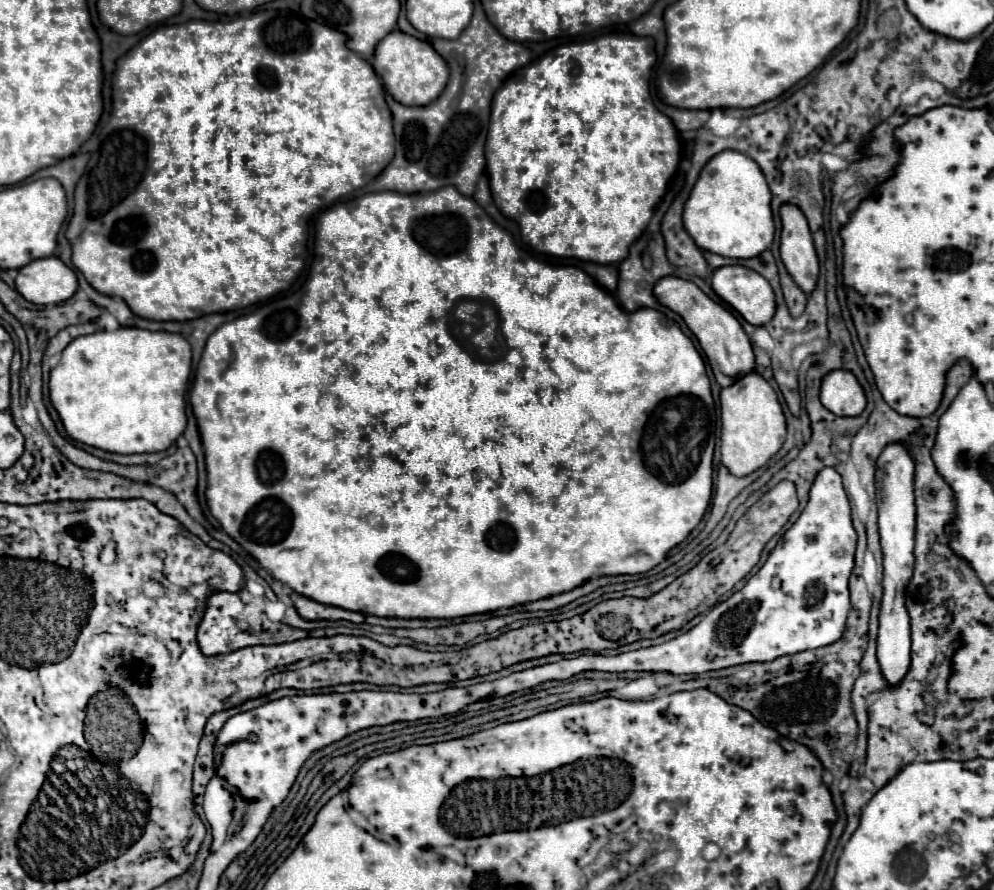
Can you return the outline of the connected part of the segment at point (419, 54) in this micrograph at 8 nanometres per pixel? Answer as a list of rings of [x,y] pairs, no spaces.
[[[392,31],[386,35],[374,51],[372,67],[382,79],[384,89],[402,105],[416,107],[432,103],[446,87],[448,81],[448,65],[446,61],[432,49],[428,41],[420,41],[402,31]]]

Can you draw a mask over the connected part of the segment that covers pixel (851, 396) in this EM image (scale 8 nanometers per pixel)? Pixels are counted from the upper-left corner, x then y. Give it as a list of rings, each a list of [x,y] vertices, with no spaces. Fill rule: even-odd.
[[[844,369],[830,371],[822,377],[820,399],[822,405],[834,415],[854,417],[860,415],[866,407],[866,397],[860,383],[850,371]]]

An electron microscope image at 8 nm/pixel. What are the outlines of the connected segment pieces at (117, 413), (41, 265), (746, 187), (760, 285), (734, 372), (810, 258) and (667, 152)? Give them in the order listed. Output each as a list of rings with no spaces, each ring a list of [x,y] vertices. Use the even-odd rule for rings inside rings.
[[[120,327],[116,331],[82,335],[62,351],[60,363],[50,371],[50,401],[58,411],[66,433],[74,441],[122,455],[166,451],[186,429],[184,395],[190,379],[190,365],[190,345],[178,333]]]
[[[58,257],[36,259],[24,265],[16,277],[16,291],[30,303],[52,305],[70,299],[76,293],[76,273]]]
[[[726,149],[706,163],[684,203],[682,219],[688,235],[700,249],[724,257],[756,257],[766,251],[774,239],[770,189],[760,167],[740,151]]]
[[[730,265],[730,267],[720,267],[712,273],[712,289],[714,293],[726,301],[734,311],[738,311],[750,325],[766,325],[776,311],[776,303],[774,303],[774,291],[770,287],[770,283],[756,271],[742,267],[742,265]]]
[[[668,275],[666,279],[660,279],[656,283],[654,295],[664,307],[672,309],[674,313],[678,313],[686,321],[688,329],[698,339],[700,349],[706,355],[706,359],[712,367],[712,373],[714,373],[720,387],[728,387],[730,383],[734,383],[742,375],[754,371],[752,345],[750,345],[750,339],[744,333],[742,325],[738,323],[738,319],[730,311],[726,311],[724,307],[714,303],[708,295],[704,295],[694,283],[684,281],[680,277],[674,277],[674,275]]]
[[[784,203],[780,207],[780,219],[782,219],[780,257],[796,285],[804,293],[810,293],[816,287],[820,269],[812,235],[808,233],[808,221],[800,207],[794,203]]]
[[[604,35],[594,41],[564,45],[558,49],[558,55],[546,55],[538,65],[530,65],[524,69],[518,79],[508,79],[492,99],[492,113],[490,113],[490,127],[486,137],[486,169],[490,175],[490,191],[496,207],[510,219],[514,219],[520,227],[522,241],[530,245],[536,253],[552,255],[552,257],[576,257],[590,263],[612,265],[626,259],[626,251],[634,239],[644,231],[648,221],[654,215],[654,207],[666,191],[666,183],[676,171],[680,159],[680,143],[674,125],[666,115],[662,115],[652,99],[648,89],[650,69],[656,63],[654,41],[650,37],[636,37],[636,35]],[[578,65],[578,75],[572,75],[570,69]]]

